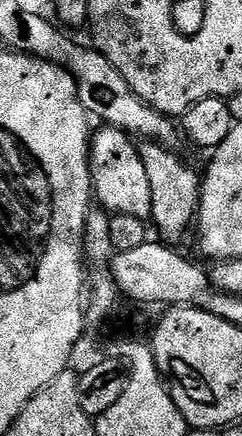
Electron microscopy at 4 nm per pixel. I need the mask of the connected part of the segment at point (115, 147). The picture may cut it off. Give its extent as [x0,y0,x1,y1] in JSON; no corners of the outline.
[89,125,151,220]

